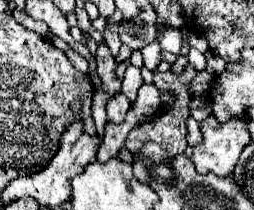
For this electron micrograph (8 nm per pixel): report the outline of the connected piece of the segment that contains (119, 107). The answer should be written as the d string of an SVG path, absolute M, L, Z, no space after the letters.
M118 93L114 95L108 105L106 105L106 111L108 111L108 121L110 123L122 123L124 117L126 117L126 111L130 109L130 101L124 93Z

